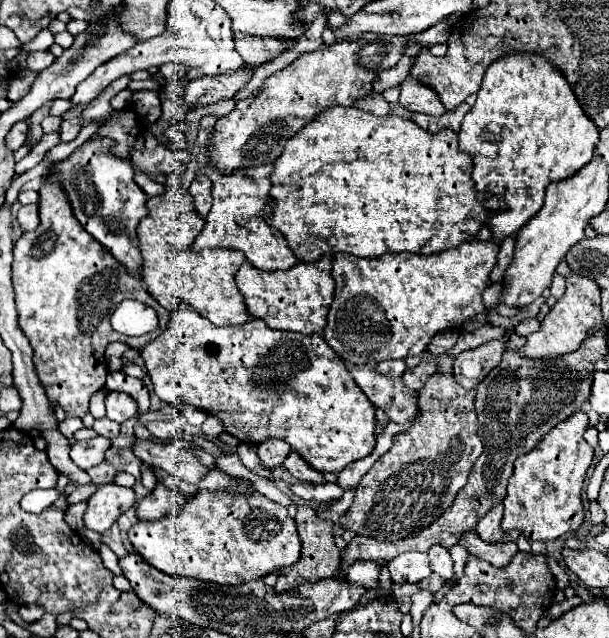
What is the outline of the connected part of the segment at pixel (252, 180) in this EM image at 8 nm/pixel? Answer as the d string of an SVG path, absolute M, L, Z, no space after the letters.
M273 164L255 166L249 170L237 170L229 178L221 178L219 171L210 165L205 165L197 171L211 178L213 182L213 206L205 218L203 232L191 244L193 252L203 248L231 248L241 250L245 258L259 270L289 270L297 264L295 254L289 250L283 234L273 230L259 212L269 202L269 174L273 172Z

